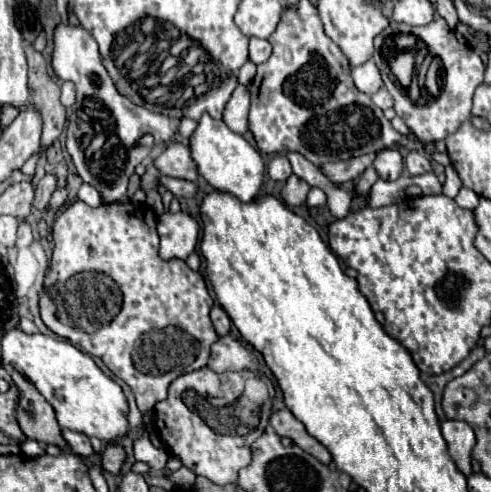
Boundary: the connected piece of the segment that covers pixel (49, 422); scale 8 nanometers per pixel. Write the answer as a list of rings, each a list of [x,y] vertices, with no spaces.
[[[11,372],[11,376],[21,390],[21,398],[17,406],[17,422],[25,432],[25,436],[29,440],[39,440],[45,444],[59,446],[61,450],[67,450],[69,446],[61,436],[61,428],[57,424],[51,404],[19,372]]]

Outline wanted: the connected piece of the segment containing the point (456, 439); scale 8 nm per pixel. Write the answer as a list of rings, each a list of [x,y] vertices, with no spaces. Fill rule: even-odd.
[[[445,420],[441,424],[441,434],[447,442],[449,456],[453,458],[459,472],[469,476],[471,470],[471,450],[475,446],[475,434],[469,424],[459,420]]]

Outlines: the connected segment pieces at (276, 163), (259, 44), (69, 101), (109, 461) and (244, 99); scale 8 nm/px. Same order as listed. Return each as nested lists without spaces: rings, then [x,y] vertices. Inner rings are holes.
[[[275,156],[275,158],[269,162],[267,172],[269,172],[271,180],[285,182],[285,180],[291,176],[291,164],[289,164],[287,156]]]
[[[251,38],[249,40],[249,60],[255,64],[265,62],[271,56],[271,44],[261,38]]]
[[[73,82],[61,84],[61,102],[63,102],[65,108],[73,106],[73,102],[75,102],[75,84]]]
[[[113,442],[113,444],[107,444],[107,447],[101,453],[100,462],[103,470],[109,472],[109,474],[119,474],[125,459],[125,448],[121,444]]]
[[[237,86],[233,96],[229,98],[227,106],[225,106],[225,112],[223,112],[223,122],[237,134],[243,134],[249,126],[249,120],[247,120],[247,114],[249,114],[249,90],[245,86]]]

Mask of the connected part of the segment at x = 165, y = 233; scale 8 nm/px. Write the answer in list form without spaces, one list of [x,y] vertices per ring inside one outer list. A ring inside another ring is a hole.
[[[161,214],[157,218],[157,234],[161,238],[159,256],[161,260],[187,260],[197,246],[199,226],[189,214]]]

